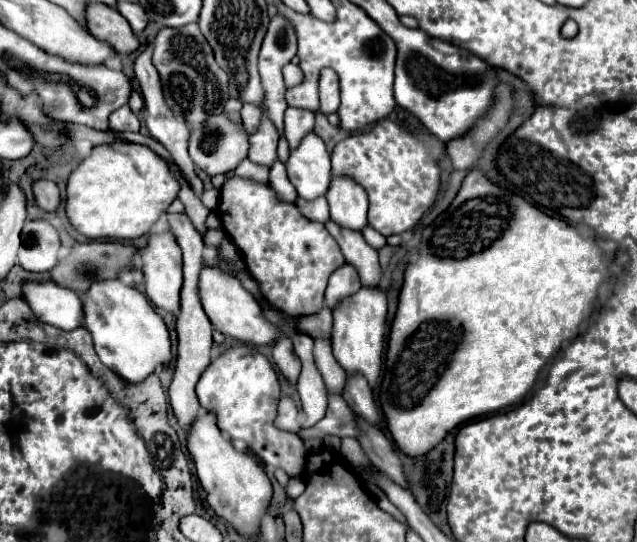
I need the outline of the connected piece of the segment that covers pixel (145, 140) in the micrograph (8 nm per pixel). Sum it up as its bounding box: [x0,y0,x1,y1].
[117,132,174,163]

